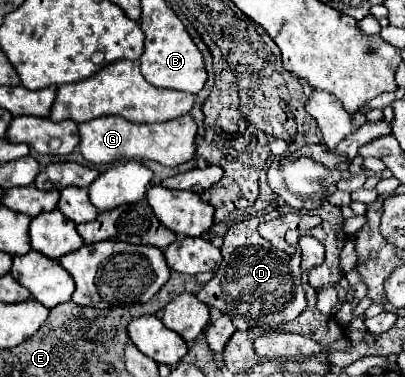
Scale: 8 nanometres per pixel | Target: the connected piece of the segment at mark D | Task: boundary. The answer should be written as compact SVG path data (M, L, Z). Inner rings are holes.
M259 218L233 224L223 242L223 262L217 268L213 280L209 280L197 294L201 302L221 310L231 318L237 330L249 328L275 328L289 320L295 320L307 306L305 292L301 288L301 248L295 254L285 254L267 244L257 234Z

